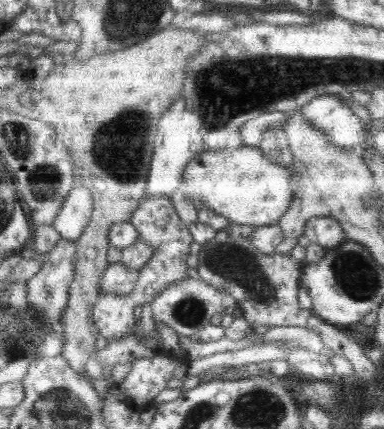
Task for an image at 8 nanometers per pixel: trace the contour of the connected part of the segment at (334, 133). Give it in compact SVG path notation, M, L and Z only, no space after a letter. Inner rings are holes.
M325 94L314 97L303 106L303 114L305 114L307 121L327 134L329 142L348 150L359 148L358 141L365 123L351 108L351 104L339 94Z

